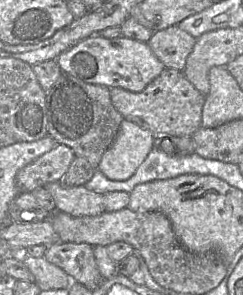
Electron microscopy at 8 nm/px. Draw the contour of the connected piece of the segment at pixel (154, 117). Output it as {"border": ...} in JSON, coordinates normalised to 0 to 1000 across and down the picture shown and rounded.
{"border":[[[679,227],[593,305],[539,312],[465,295],[453,298],[453,329],[506,403],[613,441],[642,475],[671,458],[794,461],[815,434],[831,431],[831,373],[848,325],[794,292],[753,241]]]}

